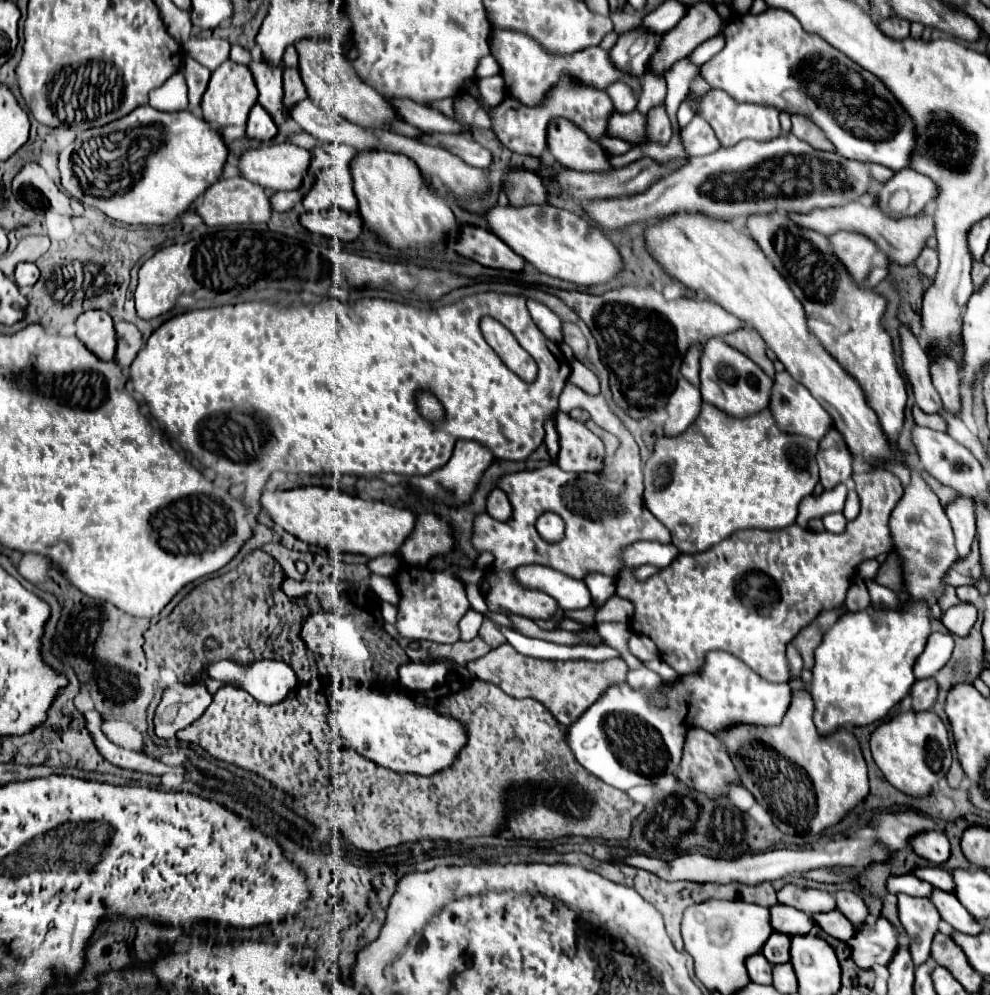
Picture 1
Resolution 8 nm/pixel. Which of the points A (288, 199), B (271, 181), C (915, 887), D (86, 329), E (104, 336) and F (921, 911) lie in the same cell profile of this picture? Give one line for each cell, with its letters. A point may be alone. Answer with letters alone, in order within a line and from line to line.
A
B
C
D E
F

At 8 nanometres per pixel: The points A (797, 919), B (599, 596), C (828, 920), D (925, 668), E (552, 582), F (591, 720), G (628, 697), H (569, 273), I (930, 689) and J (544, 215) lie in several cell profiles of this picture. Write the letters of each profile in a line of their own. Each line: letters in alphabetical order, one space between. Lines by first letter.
A
B
C
D
E
F G
H J
I

